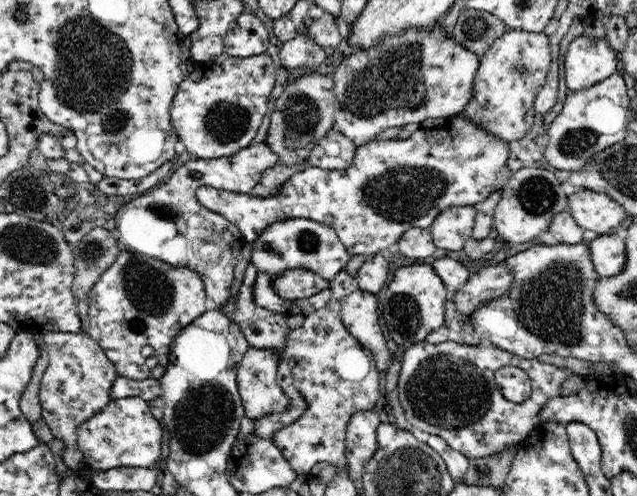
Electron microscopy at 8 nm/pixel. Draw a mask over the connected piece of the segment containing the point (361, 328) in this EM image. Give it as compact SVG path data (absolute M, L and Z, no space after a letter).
M356 288L341 302L341 319L350 335L372 354L376 368L386 374L392 357L378 325L378 304L376 295Z

